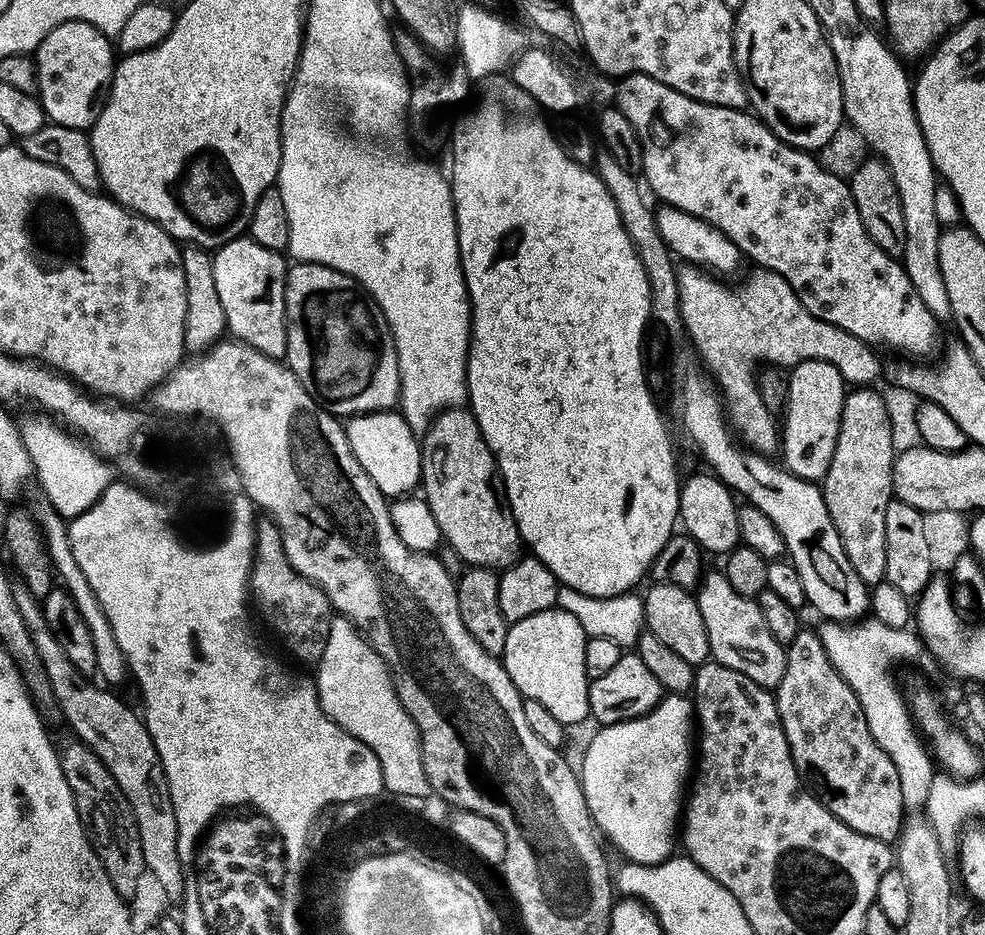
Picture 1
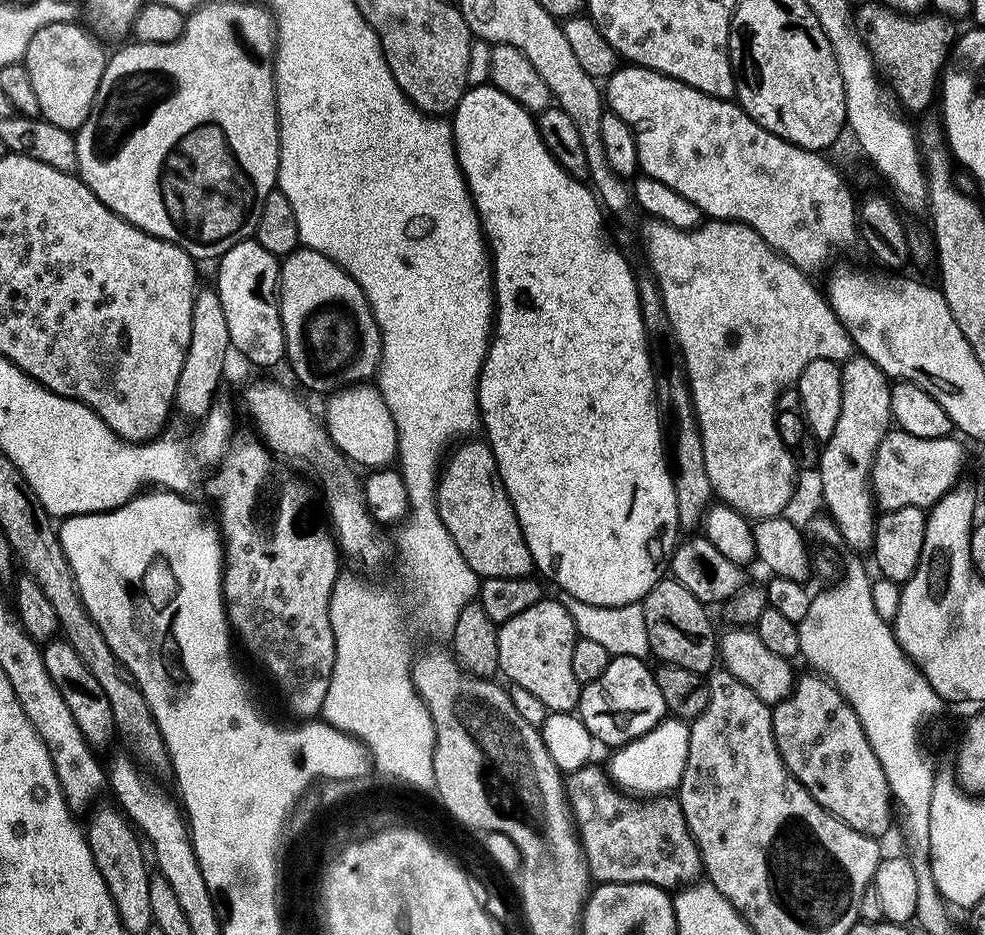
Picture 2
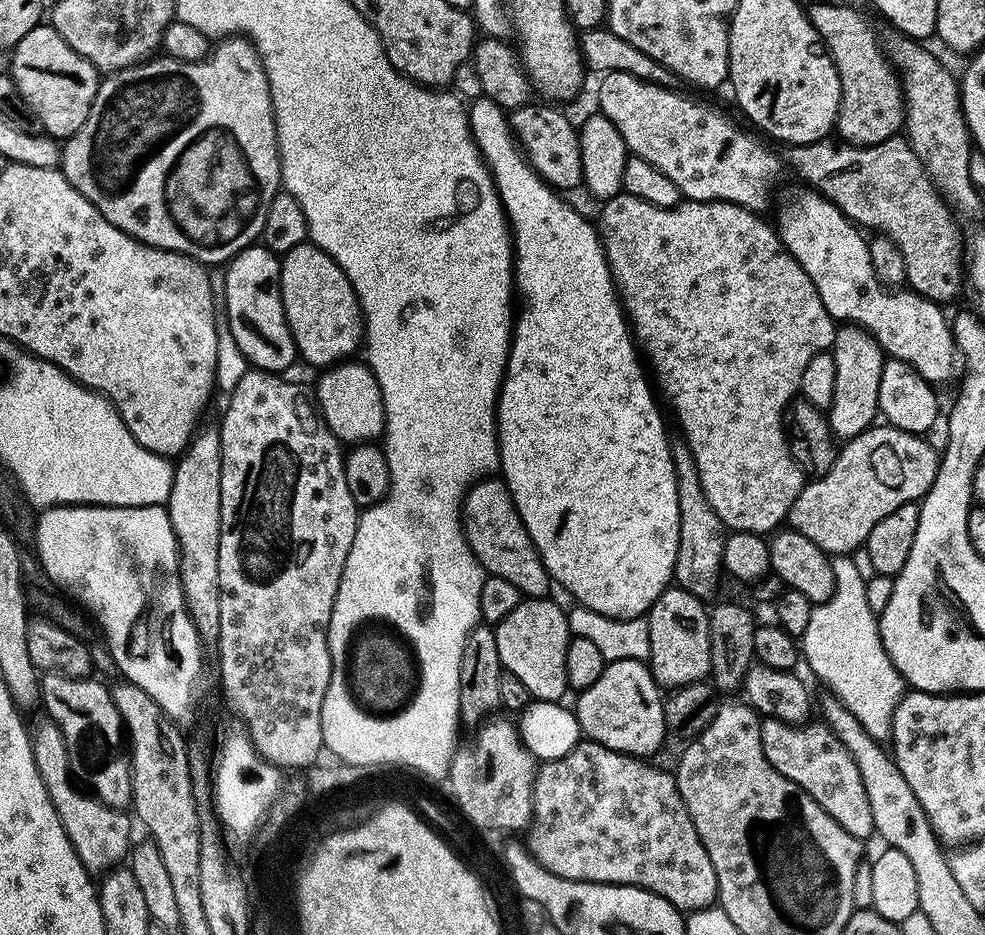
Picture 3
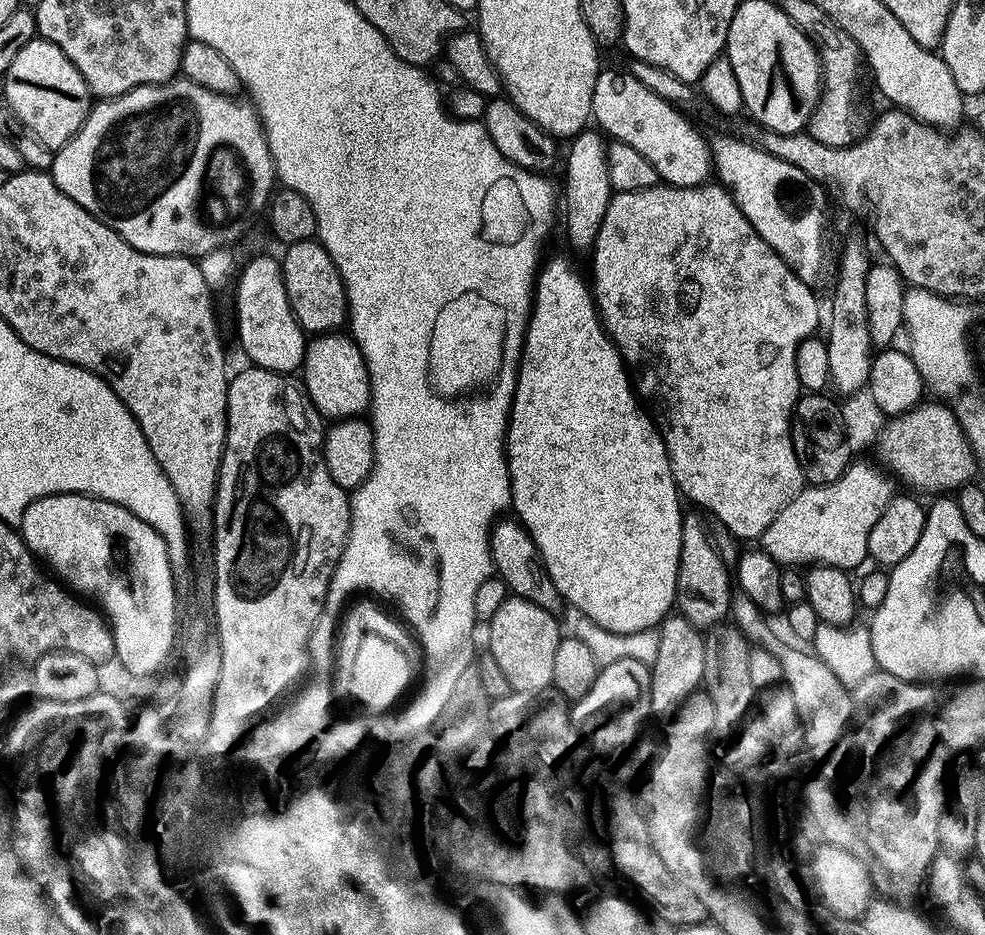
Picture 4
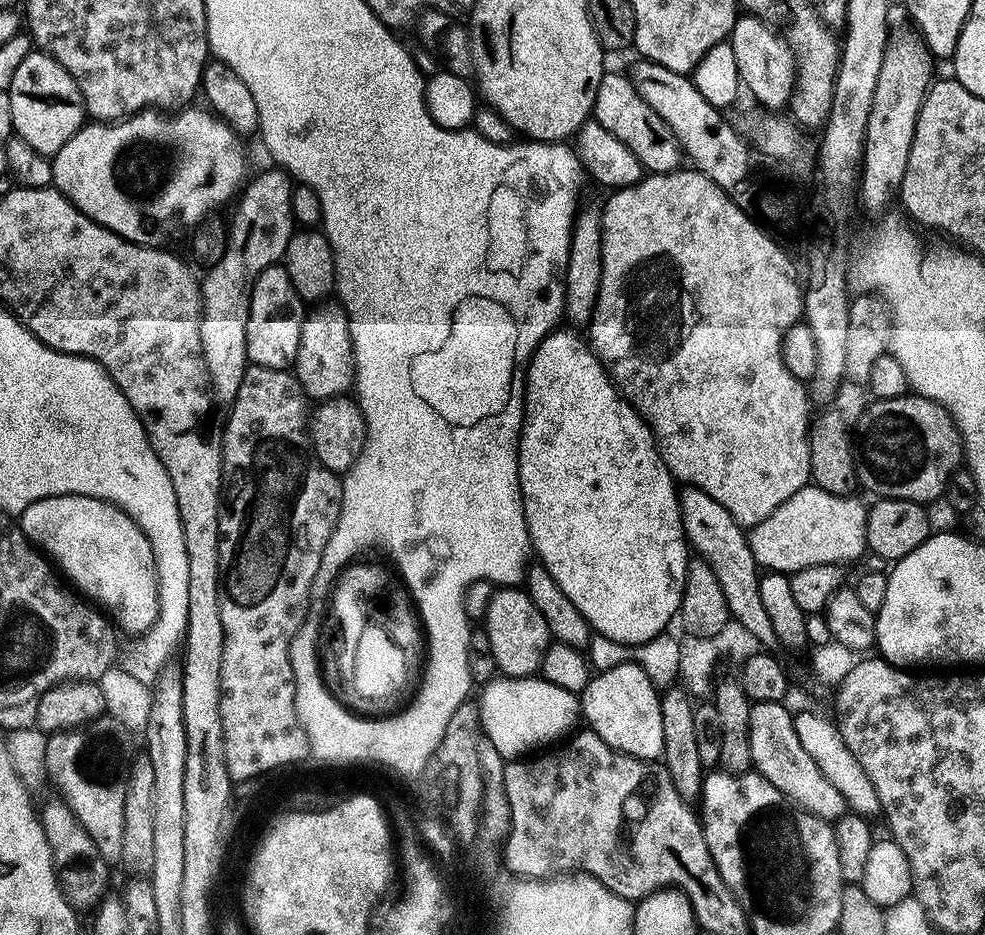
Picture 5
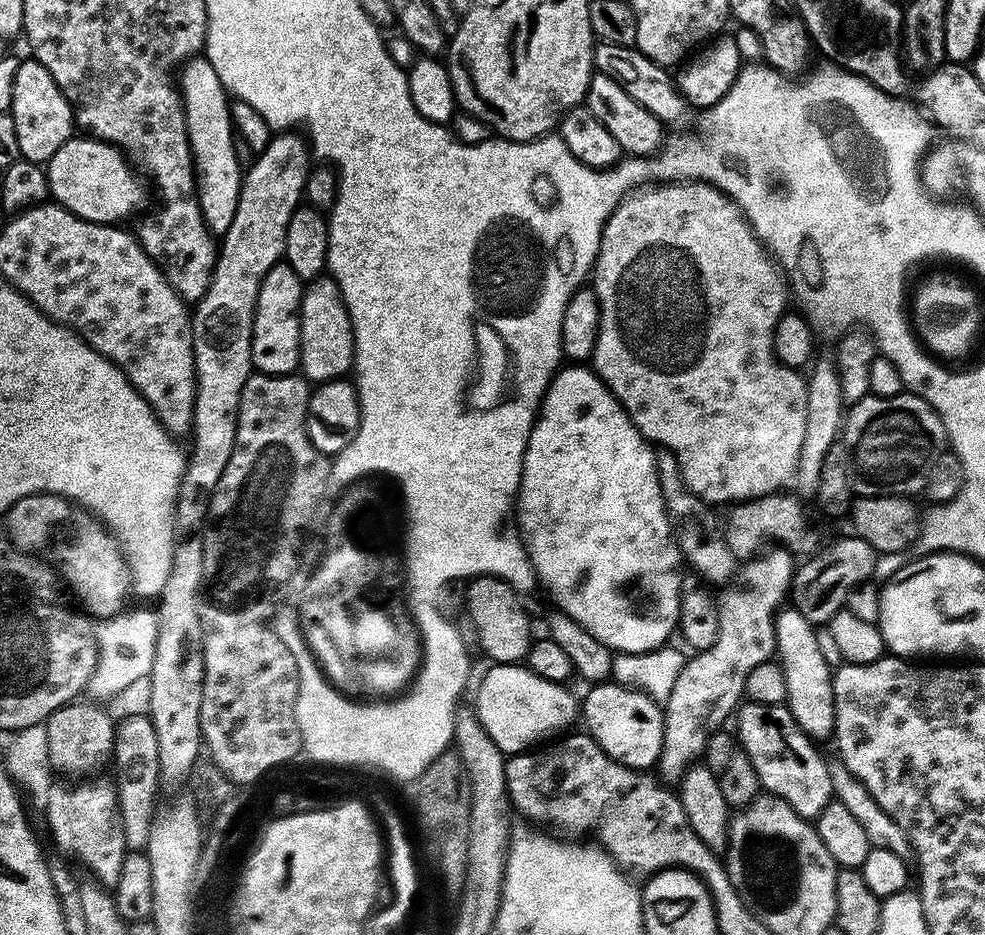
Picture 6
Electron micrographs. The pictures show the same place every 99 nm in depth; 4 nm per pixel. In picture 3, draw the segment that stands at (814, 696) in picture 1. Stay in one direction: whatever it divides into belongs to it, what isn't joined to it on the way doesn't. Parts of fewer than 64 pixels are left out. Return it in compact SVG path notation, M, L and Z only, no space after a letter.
M771 718L761 719L760 737L766 762L770 762L782 778L790 778L790 782L806 790L806 794L810 794L810 798L814 798L814 802L818 802L818 806L822 806L846 834L855 840L867 841L867 836L871 837L876 827L870 798L866 798L866 786L862 786L862 774L858 772L858 762L854 762L850 750L846 750L838 734L834 734L827 724L812 723L787 724Z

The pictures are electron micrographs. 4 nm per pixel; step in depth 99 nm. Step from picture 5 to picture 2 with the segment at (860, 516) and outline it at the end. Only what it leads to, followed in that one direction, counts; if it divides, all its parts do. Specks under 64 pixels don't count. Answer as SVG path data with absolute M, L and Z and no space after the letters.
M888 431L872 463L870 487L877 509L889 512L902 506L918 506L928 510L956 487L964 468L964 448L955 438L952 434L942 438L918 438L909 432Z

